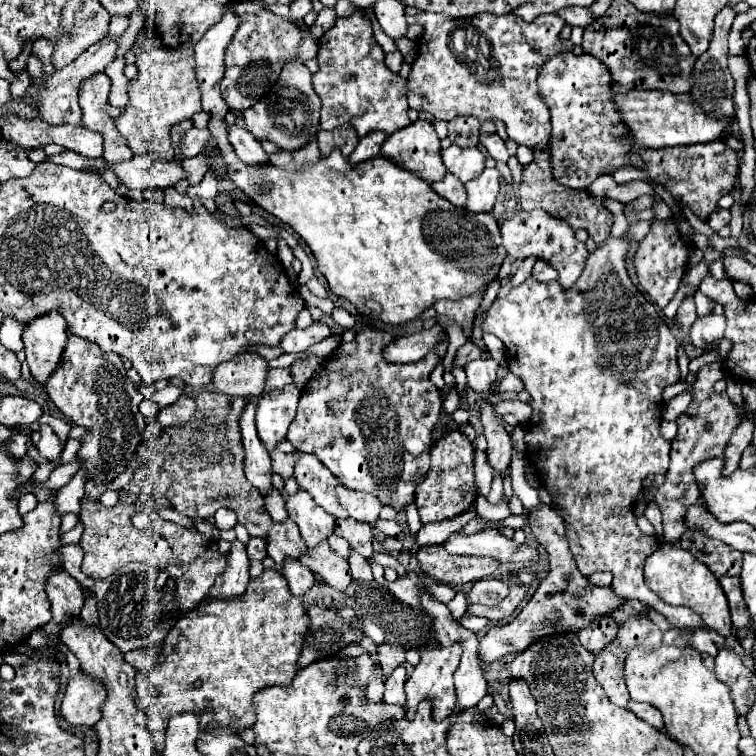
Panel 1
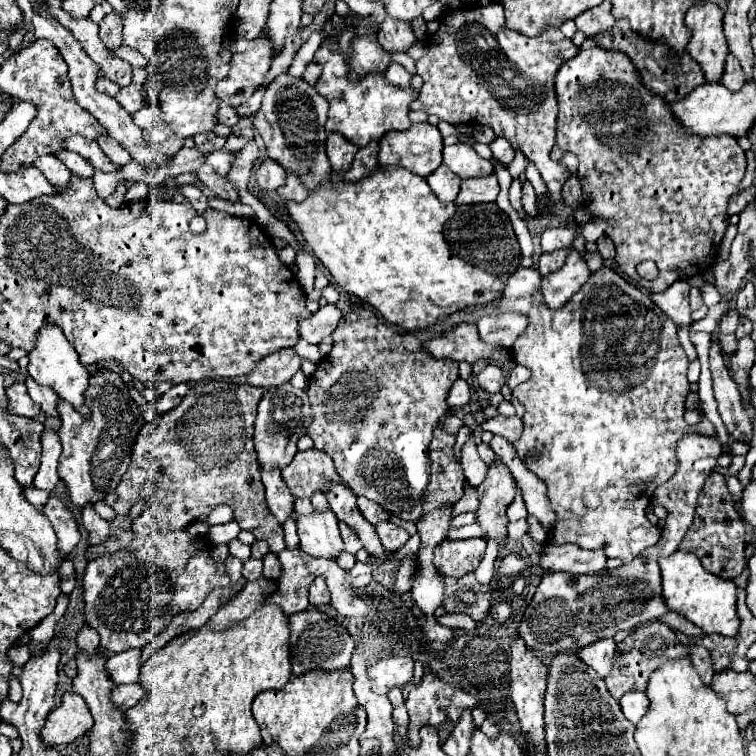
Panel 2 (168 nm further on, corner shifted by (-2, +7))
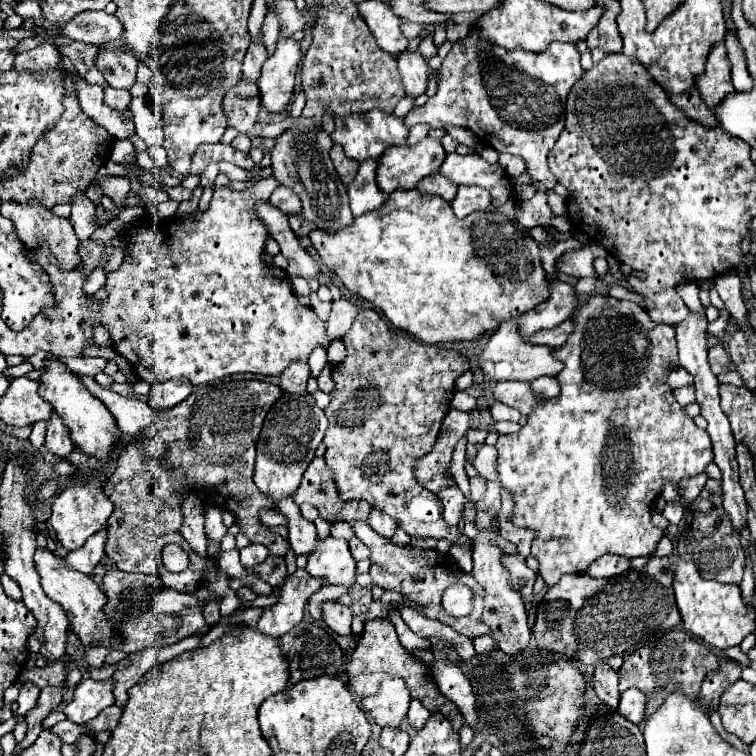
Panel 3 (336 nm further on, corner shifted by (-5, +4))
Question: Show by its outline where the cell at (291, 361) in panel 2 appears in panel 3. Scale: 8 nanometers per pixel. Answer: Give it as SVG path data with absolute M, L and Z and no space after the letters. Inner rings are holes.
M297 361L297 363L291 363L281 373L281 383L279 385L287 393L299 393L299 395L303 395L305 387L307 387L307 381L309 381L309 365Z

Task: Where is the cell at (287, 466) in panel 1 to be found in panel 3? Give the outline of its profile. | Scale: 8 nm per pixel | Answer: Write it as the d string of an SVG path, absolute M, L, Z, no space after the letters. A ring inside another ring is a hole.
M319 457L313 459L313 463L307 467L301 487L297 489L297 495L293 497L293 501L297 505L311 503L313 507L319 509L319 515L329 523L367 521L371 513L371 507L365 507L361 503L341 503L337 499L337 489L335 489L331 471L325 465L325 461Z

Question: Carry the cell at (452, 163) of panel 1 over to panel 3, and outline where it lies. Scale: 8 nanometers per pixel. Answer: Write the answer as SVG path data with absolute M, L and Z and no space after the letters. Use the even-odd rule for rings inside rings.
M449 153L441 167L441 175L457 185L479 185L487 189L491 193L493 205L503 205L511 199L511 179L507 179L505 171L501 171L501 165L491 165L477 153Z

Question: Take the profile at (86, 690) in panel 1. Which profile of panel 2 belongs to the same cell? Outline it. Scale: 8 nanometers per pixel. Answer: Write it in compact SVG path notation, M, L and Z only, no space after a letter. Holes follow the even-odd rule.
M66 692L62 696L62 704L50 712L46 718L46 724L42 728L42 736L50 746L56 744L68 744L88 732L92 728L94 720L90 710L86 708L86 702L78 692Z

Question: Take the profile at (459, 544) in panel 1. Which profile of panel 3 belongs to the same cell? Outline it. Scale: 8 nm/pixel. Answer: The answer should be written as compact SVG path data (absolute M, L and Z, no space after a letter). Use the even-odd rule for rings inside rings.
M603 555L589 567L589 577L613 577L629 569L629 559L623 555Z

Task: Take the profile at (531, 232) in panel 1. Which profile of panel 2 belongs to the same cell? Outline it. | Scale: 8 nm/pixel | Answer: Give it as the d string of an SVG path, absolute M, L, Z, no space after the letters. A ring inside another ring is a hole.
M570 250L566 262L562 268L542 278L542 294L544 302L550 308L560 308L570 300L574 292L582 288L582 284L588 280L590 268L586 264L586 258L582 252Z

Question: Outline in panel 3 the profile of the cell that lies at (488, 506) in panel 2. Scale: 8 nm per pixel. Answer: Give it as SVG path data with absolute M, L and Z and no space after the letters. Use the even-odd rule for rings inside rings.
M479 511L477 517L479 517L479 521L477 521L479 537L475 539L475 547L473 547L473 577L485 589L485 609L483 609L481 619L491 627L491 637L497 641L499 649L511 651L513 655L517 655L519 651L525 651L529 647L529 639L531 639L531 629L527 625L525 605L523 605L523 599L517 595L517 591L509 589L509 583L507 583L509 575L505 575L505 569L501 567L503 553L489 543L489 539L495 537L495 533L487 531L487 527L493 521L493 515Z

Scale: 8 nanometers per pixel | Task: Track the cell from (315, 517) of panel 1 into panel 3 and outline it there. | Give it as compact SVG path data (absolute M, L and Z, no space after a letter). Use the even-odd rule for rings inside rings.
M319 539L317 551L309 557L307 571L311 577L325 579L327 585L343 585L351 589L355 585L355 559L349 553L345 539Z

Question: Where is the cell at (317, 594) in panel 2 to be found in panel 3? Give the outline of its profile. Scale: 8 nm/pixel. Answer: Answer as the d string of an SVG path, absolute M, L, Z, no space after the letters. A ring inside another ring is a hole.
M327 601L323 605L323 615L325 615L325 623L331 627L331 631L335 631L337 635L351 635L353 613L349 607L339 605L335 601Z

